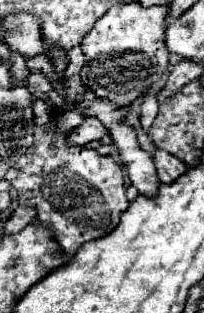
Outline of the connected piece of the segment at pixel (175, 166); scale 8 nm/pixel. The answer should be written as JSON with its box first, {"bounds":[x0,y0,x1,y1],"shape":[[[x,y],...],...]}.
{"bounds":[154,149,188,185],"shape":[[[162,149],[156,151],[156,155],[154,155],[154,163],[156,163],[156,169],[158,169],[158,177],[160,177],[160,181],[166,183],[166,185],[174,183],[180,175],[184,175],[184,171],[188,171],[188,167],[186,167],[180,159],[172,157],[170,153],[164,153]]]}

